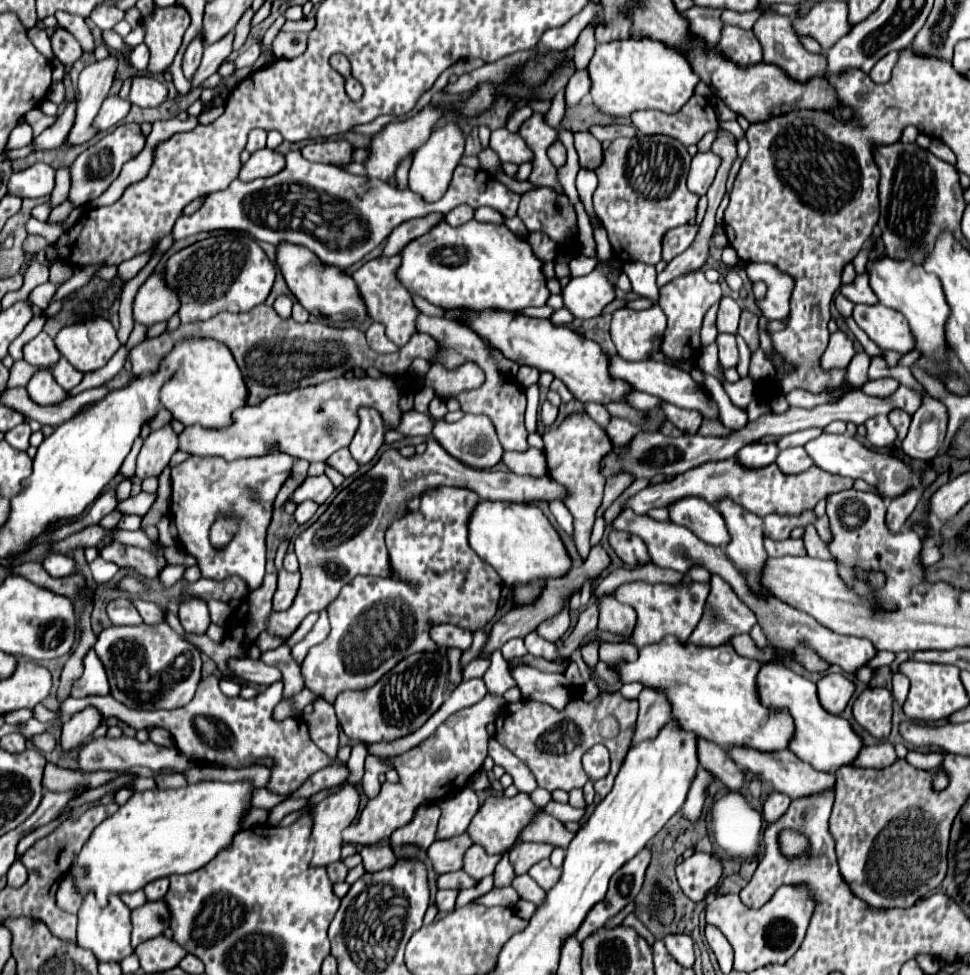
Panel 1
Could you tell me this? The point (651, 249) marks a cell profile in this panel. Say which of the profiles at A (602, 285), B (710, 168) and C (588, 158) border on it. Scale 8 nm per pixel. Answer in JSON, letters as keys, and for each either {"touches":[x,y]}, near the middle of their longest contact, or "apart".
{"A":"apart","B":{"touches":[687,177]},"C":{"touches":[601,163]}}

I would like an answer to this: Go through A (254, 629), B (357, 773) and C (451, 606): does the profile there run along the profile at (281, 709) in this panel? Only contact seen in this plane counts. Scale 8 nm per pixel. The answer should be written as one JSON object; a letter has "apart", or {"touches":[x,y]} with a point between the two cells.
{"A":"apart","B":"apart","C":{"touches":[311,691]}}

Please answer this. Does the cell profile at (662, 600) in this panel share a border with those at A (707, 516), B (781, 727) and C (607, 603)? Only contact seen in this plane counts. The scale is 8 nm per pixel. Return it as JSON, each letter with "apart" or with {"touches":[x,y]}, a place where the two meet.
{"A":"apart","B":{"touches":[665,637]},"C":{"touches":[632,607]}}

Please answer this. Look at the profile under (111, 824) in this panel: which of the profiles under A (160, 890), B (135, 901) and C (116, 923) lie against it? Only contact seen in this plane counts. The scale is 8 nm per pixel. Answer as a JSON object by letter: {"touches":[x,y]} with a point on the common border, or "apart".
{"A":{"touches":[155,880]},"B":{"touches":[131,891]},"C":{"touches":[96,898]}}

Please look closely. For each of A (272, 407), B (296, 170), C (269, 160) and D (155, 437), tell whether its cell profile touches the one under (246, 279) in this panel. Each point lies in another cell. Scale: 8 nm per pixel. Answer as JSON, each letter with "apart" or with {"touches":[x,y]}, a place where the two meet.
{"A":"apart","B":{"touches":[244,233]},"C":"apart","D":"apart"}

